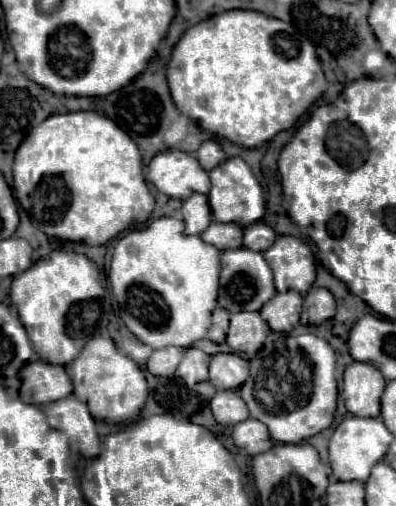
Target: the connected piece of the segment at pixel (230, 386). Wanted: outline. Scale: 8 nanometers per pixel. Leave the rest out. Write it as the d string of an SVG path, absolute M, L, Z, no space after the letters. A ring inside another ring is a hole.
M214 354L210 360L210 382L220 390L236 390L248 378L248 360L236 354Z

